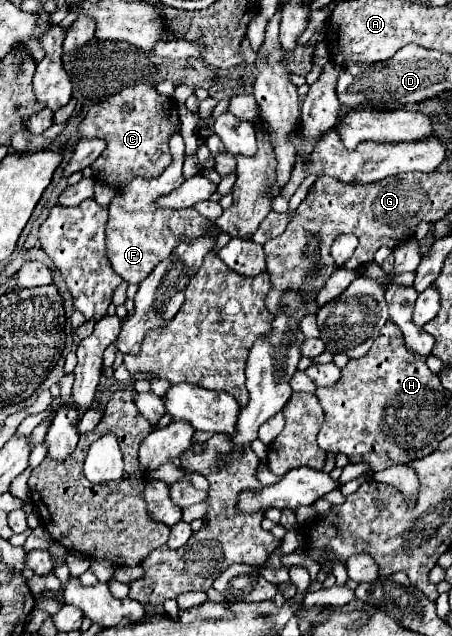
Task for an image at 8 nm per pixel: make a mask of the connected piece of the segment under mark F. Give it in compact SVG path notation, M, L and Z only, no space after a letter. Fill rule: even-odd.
M173 133L169 139L173 163L155 179L135 179L125 189L116 193L113 203L108 205L108 221L106 227L106 251L109 251L109 261L113 269L127 281L127 283L141 283L153 267L165 259L173 249L181 235L187 239L199 235L203 227L209 227L211 221L203 219L195 209L157 209L153 201L159 195L167 195L183 183L181 167L185 161L185 143L181 133ZM127 207L127 209L121 209ZM137 207L137 213L135 213Z

